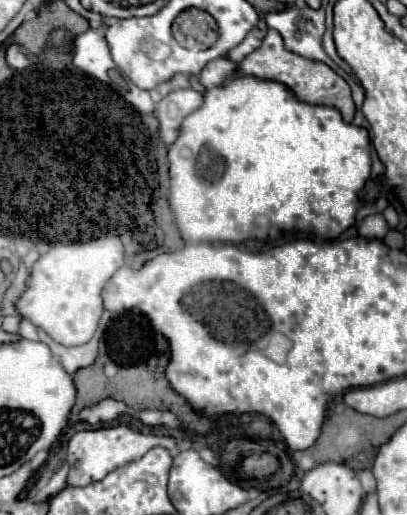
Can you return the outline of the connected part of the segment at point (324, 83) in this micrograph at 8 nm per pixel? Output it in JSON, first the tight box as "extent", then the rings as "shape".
{"extent":[238,30,356,122],"shape":[[[268,30],[266,38],[262,40],[262,46],[258,50],[254,50],[252,54],[248,54],[240,64],[238,64],[242,74],[252,74],[258,78],[268,78],[268,80],[278,80],[282,84],[286,84],[294,96],[302,102],[308,104],[324,104],[324,106],[334,106],[342,112],[344,122],[352,122],[354,114],[356,114],[356,104],[352,100],[352,92],[348,82],[338,76],[330,66],[326,66],[324,62],[316,62],[316,60],[308,60],[300,54],[294,54],[290,50],[284,48],[284,40],[280,38],[278,32]]]}

